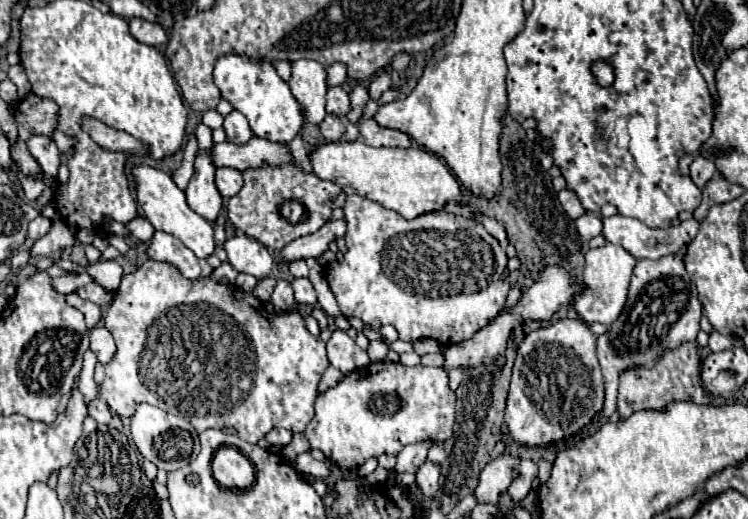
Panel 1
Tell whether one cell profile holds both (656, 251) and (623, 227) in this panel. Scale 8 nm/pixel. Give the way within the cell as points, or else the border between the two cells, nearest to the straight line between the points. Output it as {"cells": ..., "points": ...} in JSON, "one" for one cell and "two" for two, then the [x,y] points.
{"cells":"one","points":[[635,249]]}

